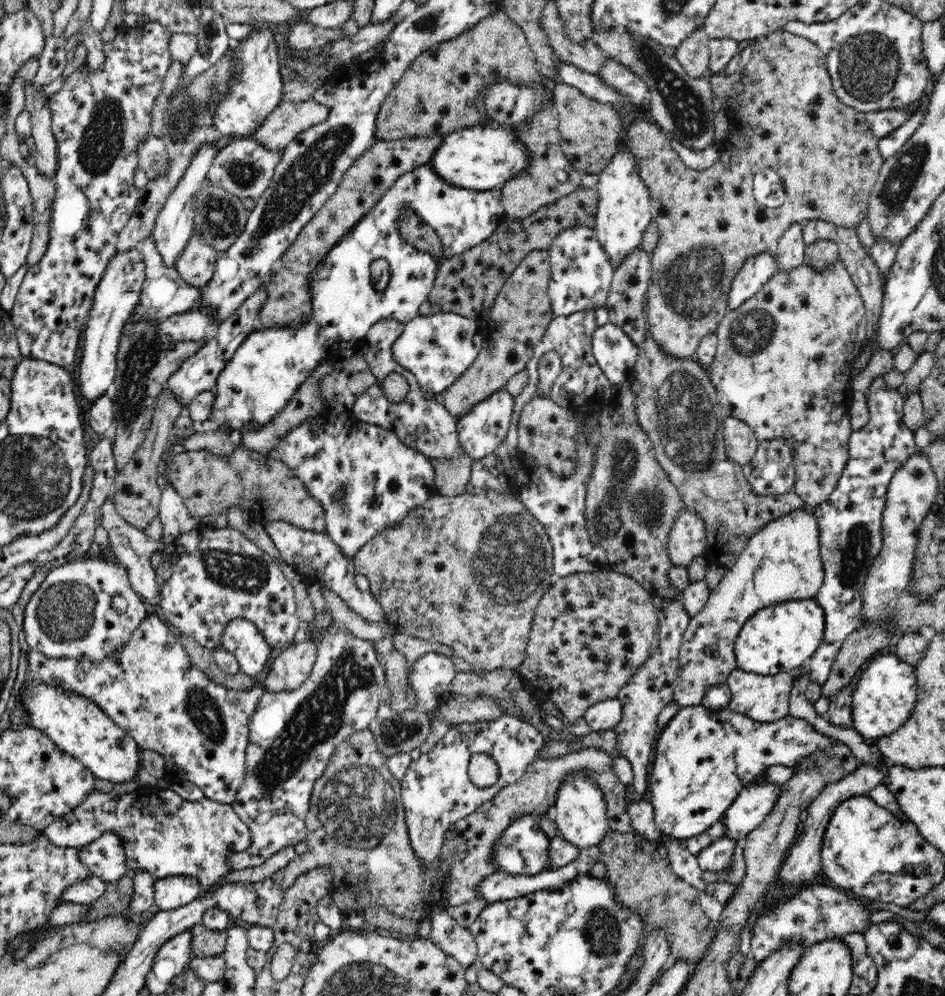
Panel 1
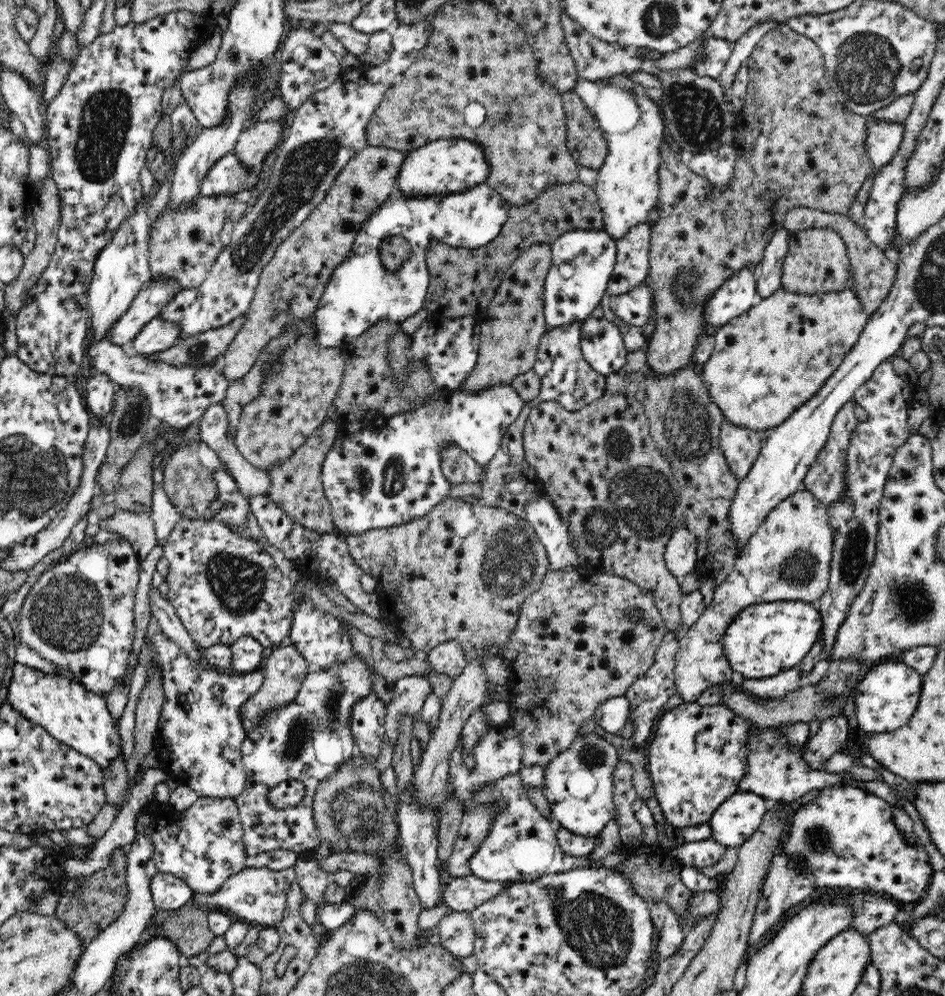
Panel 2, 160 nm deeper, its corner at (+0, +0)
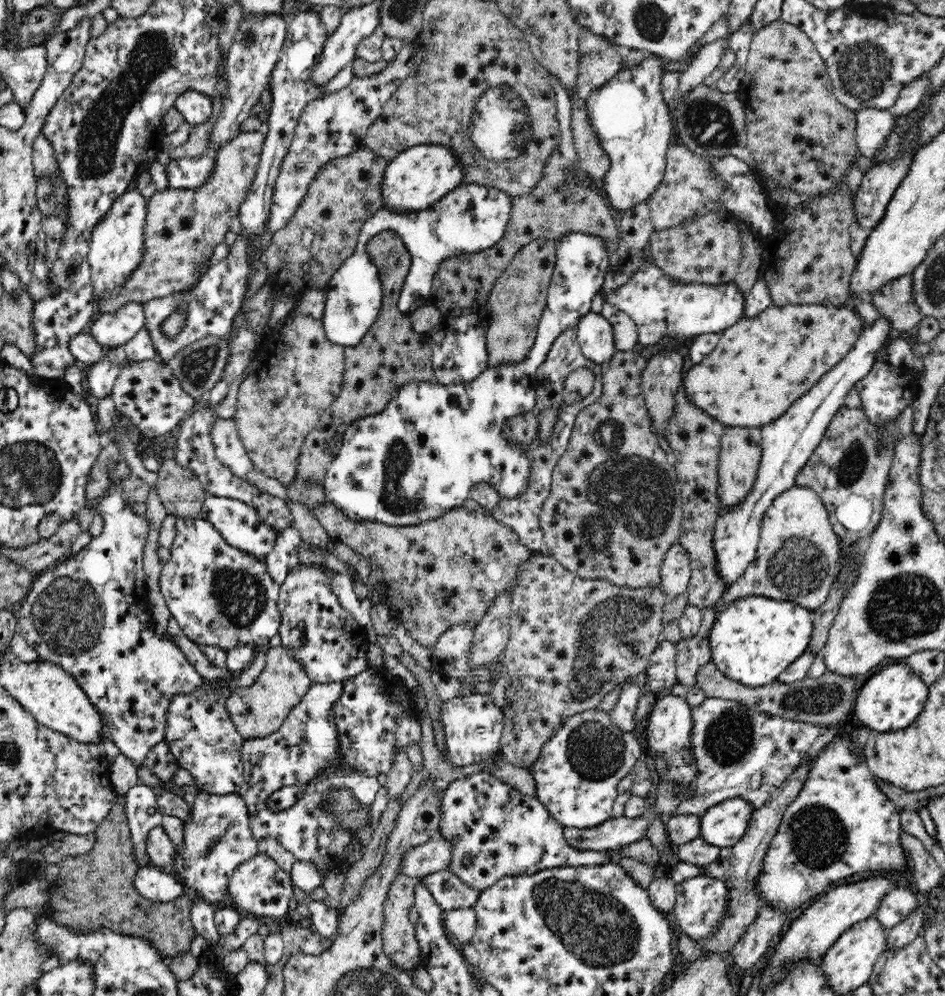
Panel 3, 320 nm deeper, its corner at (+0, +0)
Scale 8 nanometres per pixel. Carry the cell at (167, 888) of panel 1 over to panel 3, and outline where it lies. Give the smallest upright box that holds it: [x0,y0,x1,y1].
[133,865,187,902]

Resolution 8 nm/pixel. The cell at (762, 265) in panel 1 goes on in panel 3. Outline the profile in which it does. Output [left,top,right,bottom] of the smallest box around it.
[601,250,745,348]

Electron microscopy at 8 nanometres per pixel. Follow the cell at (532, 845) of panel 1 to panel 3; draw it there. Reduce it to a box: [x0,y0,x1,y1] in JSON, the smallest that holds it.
[437,771,610,894]

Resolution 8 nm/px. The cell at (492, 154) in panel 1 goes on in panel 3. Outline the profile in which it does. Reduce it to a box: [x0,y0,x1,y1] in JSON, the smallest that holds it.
[380,145,464,214]

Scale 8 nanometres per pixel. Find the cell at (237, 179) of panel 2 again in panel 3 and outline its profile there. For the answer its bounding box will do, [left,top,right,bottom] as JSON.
[166,157,213,189]

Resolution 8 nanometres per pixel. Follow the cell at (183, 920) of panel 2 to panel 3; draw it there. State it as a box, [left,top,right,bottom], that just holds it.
[46,794,195,961]

